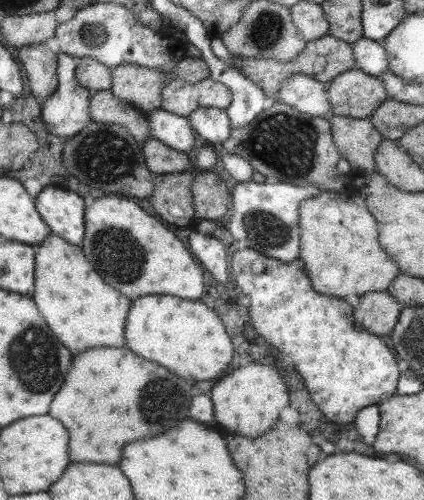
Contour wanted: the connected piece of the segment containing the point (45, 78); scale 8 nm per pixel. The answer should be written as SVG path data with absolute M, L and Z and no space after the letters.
M45 42L18 48L18 61L25 69L28 87L40 105L57 88L56 59L57 53L51 51Z

